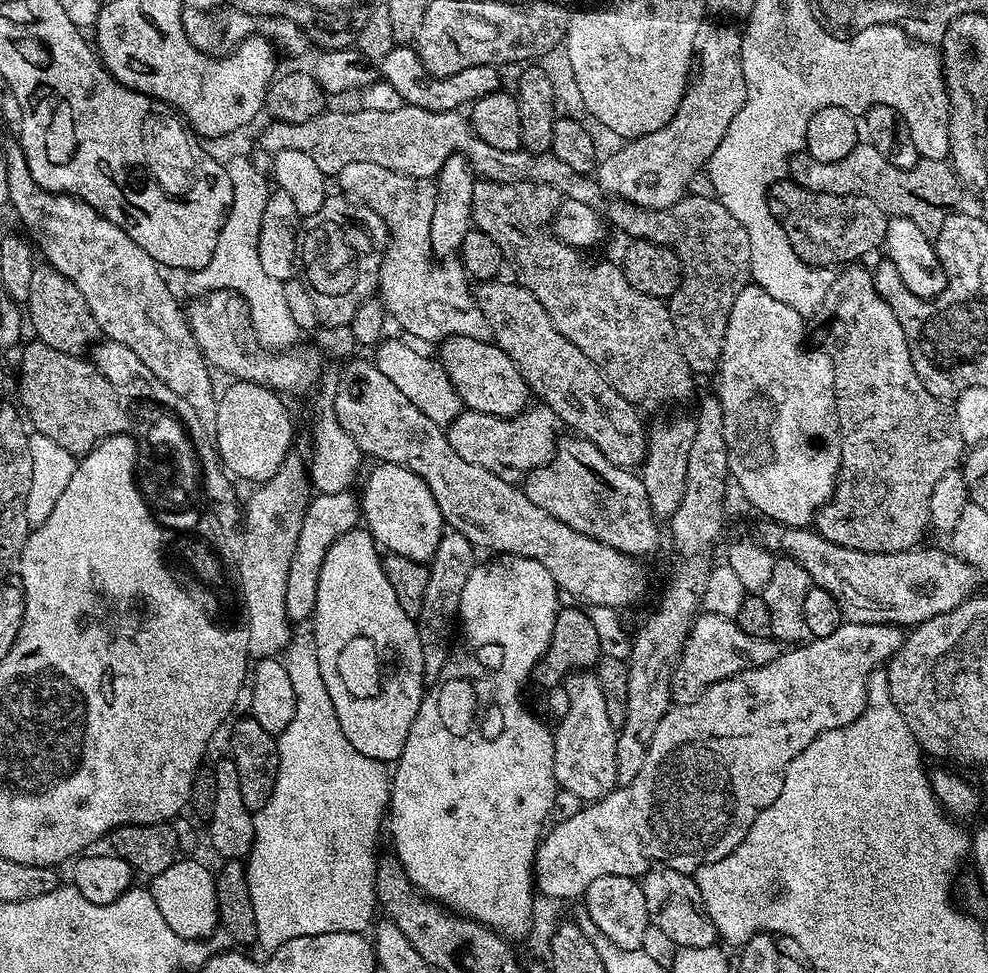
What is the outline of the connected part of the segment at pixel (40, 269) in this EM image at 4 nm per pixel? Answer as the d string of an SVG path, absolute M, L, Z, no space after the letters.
M37 266L34 270L34 276L30 278L26 316L29 321L32 319L35 339L59 352L83 353L83 348L91 349L102 336L98 322L94 322L94 314L90 314L90 306L86 306L86 298L82 298L78 286L51 266Z

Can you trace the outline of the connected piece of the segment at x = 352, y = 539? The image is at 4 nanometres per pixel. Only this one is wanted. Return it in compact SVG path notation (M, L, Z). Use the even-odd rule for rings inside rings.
M363 527L342 534L326 550L322 574L318 574L315 620L318 670L322 670L342 734L366 758L399 760L426 691L420 629L402 610L386 578L381 549Z

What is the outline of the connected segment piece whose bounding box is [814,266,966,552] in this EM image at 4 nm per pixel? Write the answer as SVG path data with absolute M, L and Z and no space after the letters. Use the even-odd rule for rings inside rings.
M844 266L833 275L830 290L826 290L824 308L832 311L836 321L832 324L832 369L834 370L834 394L836 395L836 413L840 423L840 475L836 477L836 489L832 491L832 499L823 504L820 511L816 513L814 521L815 531L819 532L822 538L834 542L838 546L846 546L850 550L862 550L863 552L907 552L921 543L924 531L929 531L930 521L928 511L930 510L930 493L934 490L934 482L942 478L942 474L953 471L961 463L962 453L966 445L962 434L958 434L958 422L956 413L951 407L948 408L943 399L930 390L918 378L914 370L914 362L910 362L910 346L906 342L906 334L902 330L902 322L890 310L890 306L878 294L878 290L872 281L872 272L869 269L860 268L864 266Z

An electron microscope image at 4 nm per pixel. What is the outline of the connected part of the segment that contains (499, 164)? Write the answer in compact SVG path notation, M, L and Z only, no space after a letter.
M407 102L393 111L368 110L361 106L355 110L325 110L319 116L297 124L272 120L268 125L263 125L259 133L259 147L269 154L282 150L302 150L302 154L310 154L310 158L314 158L318 170L322 170L328 178L339 177L342 166L350 166L350 162L374 162L374 166L386 166L386 170L394 170L416 180L432 180L440 175L446 158L459 154L466 158L479 179L542 182L546 186L554 186L563 199L599 205L600 188L592 181L591 175L570 170L566 162L551 152L528 152L522 147L518 150L498 150L478 138L472 131L471 123L465 117L463 120L459 111L422 110L420 105Z

